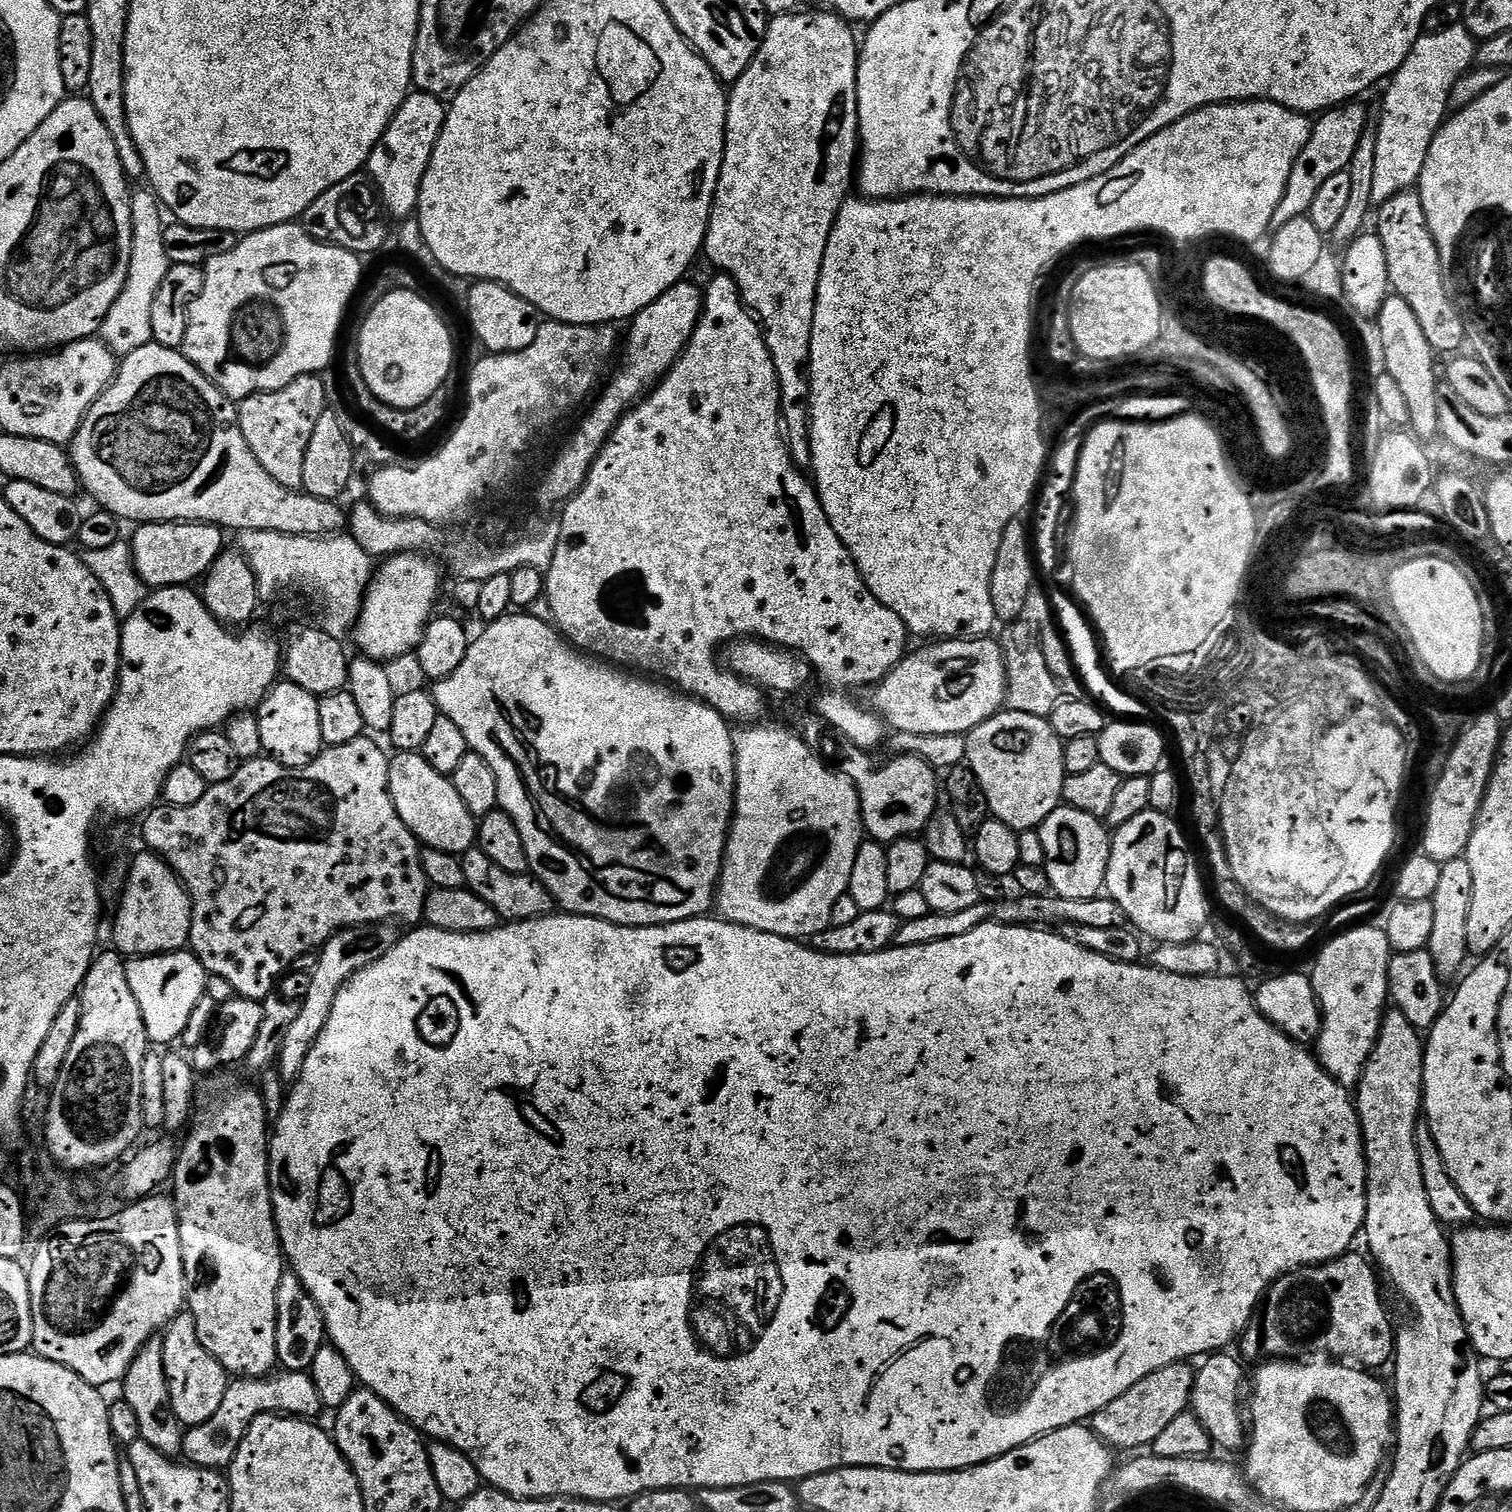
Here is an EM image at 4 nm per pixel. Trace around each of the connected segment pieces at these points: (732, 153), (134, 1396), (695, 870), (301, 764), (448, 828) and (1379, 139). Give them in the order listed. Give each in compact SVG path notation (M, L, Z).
M784 14L779 18L773 19L776 20L768 28L768 33L765 34L764 40L759 41L758 47L756 49L756 56L750 62L748 69L740 75L738 79L734 81L731 85L732 88L732 97L727 97L726 100L726 111L723 113L723 118L725 120L724 126L724 157L720 163L720 177L716 183L716 192L712 196L712 211L708 213L708 226L704 233L704 243L702 245L703 255L708 255L708 260L716 268L721 268L721 273L727 274L730 277L730 280L733 284L736 285L736 290L739 296L739 299L743 301L745 305L754 313L755 319L758 321L761 329L762 335L764 337L764 345L768 347L768 353L772 355L772 365L776 371L776 380L780 383L780 411L785 417L793 416L794 419L800 420L805 419L807 410L808 410L808 377L806 375L806 365L808 362L808 339L810 338L810 330L812 329L812 314L814 312L814 306L816 305L816 287L818 286L818 278L820 277L820 266L822 264L822 258L824 257L824 247L828 241L828 235L830 230L836 224L836 216L839 214L842 205L845 203L844 200L844 191L848 188L848 179L853 179L854 176L854 157L858 152L858 140L855 135L852 136L848 132L844 132L844 95L849 95L850 89L856 83L856 62L858 59L858 44L857 41L852 40L832 40L832 35L836 32L837 21L832 20L815 20L812 16L804 16L808 14Z
M159 1339L148 1341L141 1352L134 1358L122 1381L124 1398L132 1410L138 1424L139 1439L150 1447L167 1456L174 1456L183 1447L183 1427L172 1421L166 1413L168 1401L168 1384L163 1370L163 1348Z
M505 614L491 621L485 627L488 629L469 643L458 670L451 672L445 680L435 681L433 688L436 689L431 689L430 695L436 702L437 713L452 723L464 735L465 745L490 766L496 780L499 811L516 827L527 863L533 864L540 875L539 883L552 891L553 898L564 907L561 909L565 913L609 920L621 928L658 928L705 915L709 911L707 908L714 904L714 873L718 868L717 861L716 864L712 861L712 847L719 836L721 839L725 835L730 820L730 788L724 785L724 776L731 777L734 772L734 736L728 733L729 725L724 717L717 716L707 704L701 704L695 698L611 672L608 669L611 667L583 655L572 656L573 649L561 639L551 623L543 624L538 617L528 616L532 614L512 615Z
M277 683L260 701L254 719L261 749L269 752L278 763L285 764L288 767L285 769L303 770L325 747L320 726L320 700L302 691L297 684Z
M399 752L386 766L386 792L401 822L423 847L462 856L474 846L474 818L461 800L455 783L434 770L417 752Z
M1459 31L1432 32L1429 36L1428 33L1421 34L1414 42L1406 62L1402 62L1399 70L1387 81L1388 89L1384 92L1384 105L1380 108L1380 121L1376 124L1372 146L1373 205L1382 205L1398 195L1407 193L1411 189L1408 187L1411 184L1413 187L1419 181L1426 154L1430 150L1430 142L1449 115L1448 99L1451 96L1451 111L1457 113L1489 90L1489 85L1484 84L1484 76L1480 72L1474 72L1460 80L1460 75L1471 66L1478 44L1467 31Z

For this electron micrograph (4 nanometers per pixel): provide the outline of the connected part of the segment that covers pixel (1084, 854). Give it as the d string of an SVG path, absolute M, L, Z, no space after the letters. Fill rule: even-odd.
M1061 806L1046 817L1038 831L1044 851L1042 872L1048 875L1053 888L1051 891L1057 897L1094 900L1105 891L1104 875L1108 869L1110 832L1101 817L1091 816L1077 808Z

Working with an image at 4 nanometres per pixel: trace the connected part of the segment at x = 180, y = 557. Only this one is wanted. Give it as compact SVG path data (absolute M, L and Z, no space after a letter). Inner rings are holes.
M165 522L140 526L135 530L136 537L130 540L134 572L152 590L169 586L188 586L191 585L191 580L199 581L222 554L221 529L211 524Z

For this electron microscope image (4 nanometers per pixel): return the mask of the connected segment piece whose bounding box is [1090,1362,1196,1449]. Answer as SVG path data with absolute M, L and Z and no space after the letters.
M1191 1363L1171 1364L1138 1382L1138 1386L1130 1386L1122 1398L1114 1398L1110 1406L1097 1412L1090 1421L1090 1428L1096 1432L1112 1448L1144 1448L1147 1449L1178 1418L1189 1411L1192 1398L1192 1384L1196 1373Z

